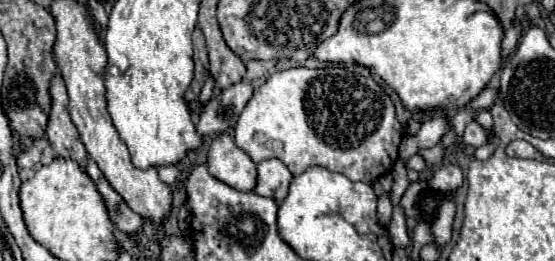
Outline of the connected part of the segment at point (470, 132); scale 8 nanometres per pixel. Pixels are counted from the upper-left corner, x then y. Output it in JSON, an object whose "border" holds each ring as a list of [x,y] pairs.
{"border":[[[470,121],[466,125],[463,134],[463,144],[472,145],[472,147],[482,147],[482,145],[486,145],[486,141],[488,141],[488,131],[482,125],[478,125],[476,121]]]}

